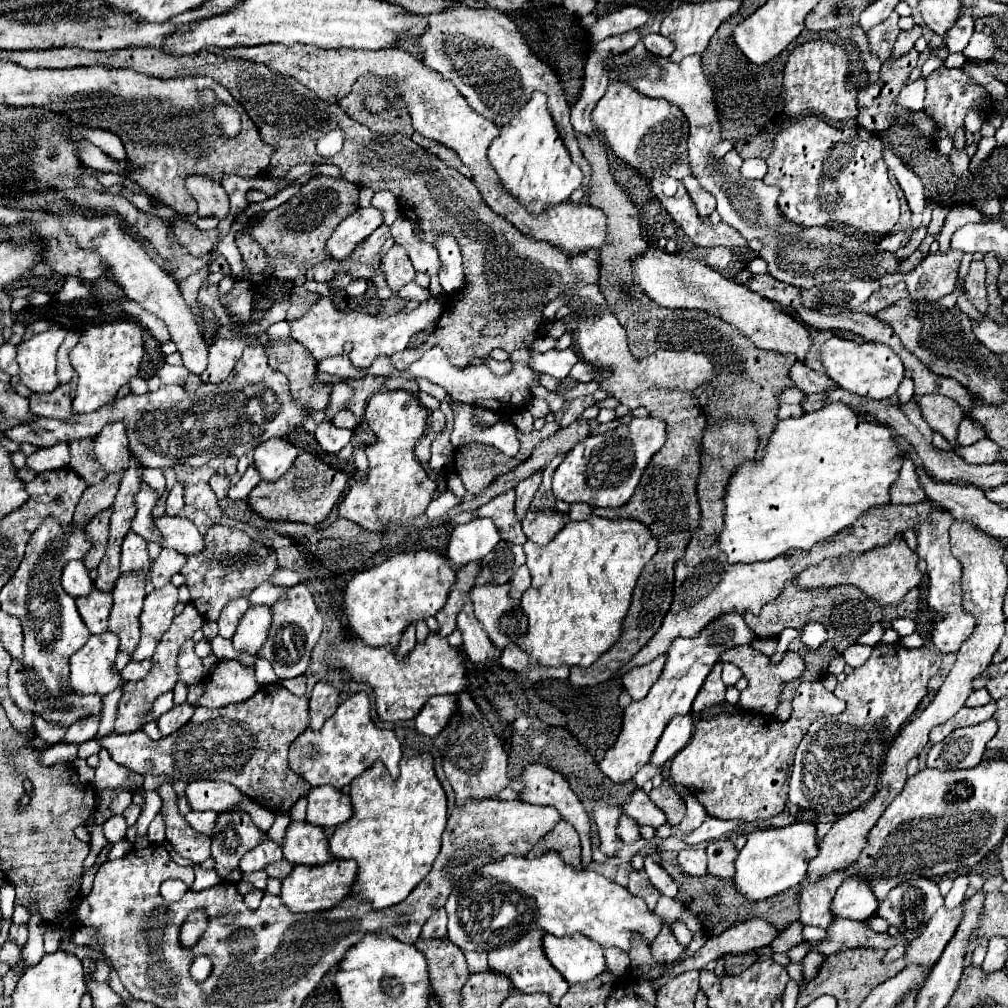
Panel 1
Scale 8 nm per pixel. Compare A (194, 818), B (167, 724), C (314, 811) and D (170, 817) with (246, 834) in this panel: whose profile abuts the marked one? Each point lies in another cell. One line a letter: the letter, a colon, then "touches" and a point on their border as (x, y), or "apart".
A: touches (215, 825)
B: apart
C: apart
D: touches (210, 846)

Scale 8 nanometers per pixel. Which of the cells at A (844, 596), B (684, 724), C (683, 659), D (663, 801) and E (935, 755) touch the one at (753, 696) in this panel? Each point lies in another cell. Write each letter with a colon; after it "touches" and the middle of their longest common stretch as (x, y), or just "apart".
A: touches (792, 679)
B: apart
C: touches (732, 647)
D: apart
E: apart

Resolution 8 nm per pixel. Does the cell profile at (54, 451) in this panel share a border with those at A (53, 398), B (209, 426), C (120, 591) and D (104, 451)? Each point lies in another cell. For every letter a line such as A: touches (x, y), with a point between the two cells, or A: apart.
A: apart
B: touches (53, 444)
C: apart
D: apart

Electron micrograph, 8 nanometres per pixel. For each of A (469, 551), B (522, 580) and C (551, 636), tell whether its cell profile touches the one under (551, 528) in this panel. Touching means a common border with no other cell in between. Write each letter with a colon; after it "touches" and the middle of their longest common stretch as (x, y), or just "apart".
A: apart
B: apart
C: touches (548, 541)

